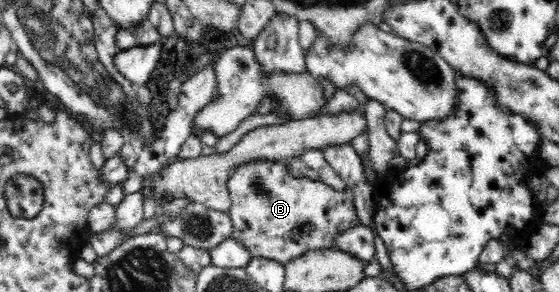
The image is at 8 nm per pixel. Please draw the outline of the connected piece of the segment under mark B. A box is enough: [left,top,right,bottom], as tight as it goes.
[227,160,361,265]

